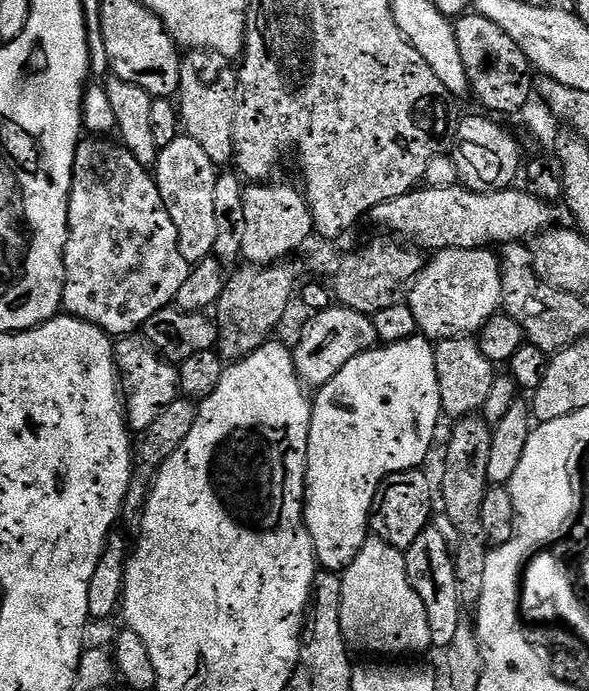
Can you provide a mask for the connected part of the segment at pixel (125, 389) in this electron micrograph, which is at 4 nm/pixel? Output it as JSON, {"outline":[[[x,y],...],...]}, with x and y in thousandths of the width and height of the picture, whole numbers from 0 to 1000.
{"outline":[[[243,483],[205,486],[194,502],[214,606],[219,621],[233,628],[260,615],[307,572],[306,541],[301,528],[285,525]]]}

